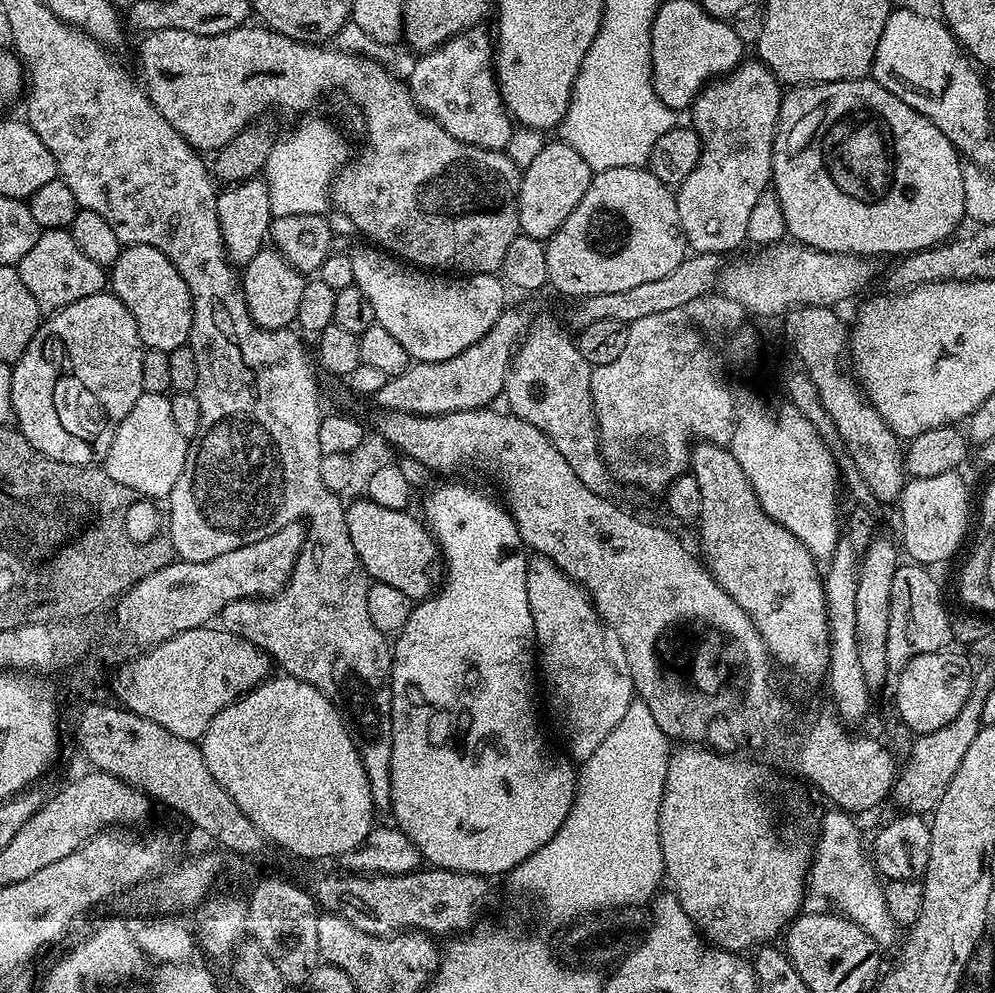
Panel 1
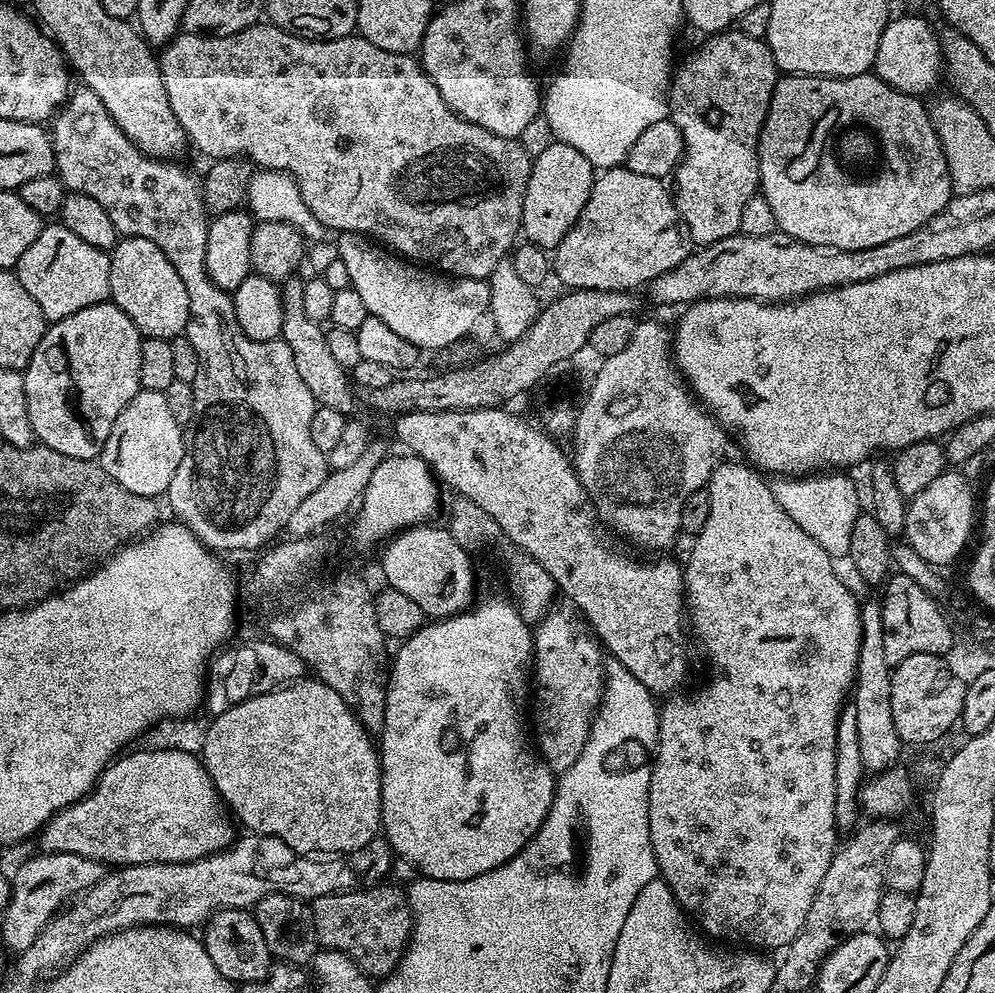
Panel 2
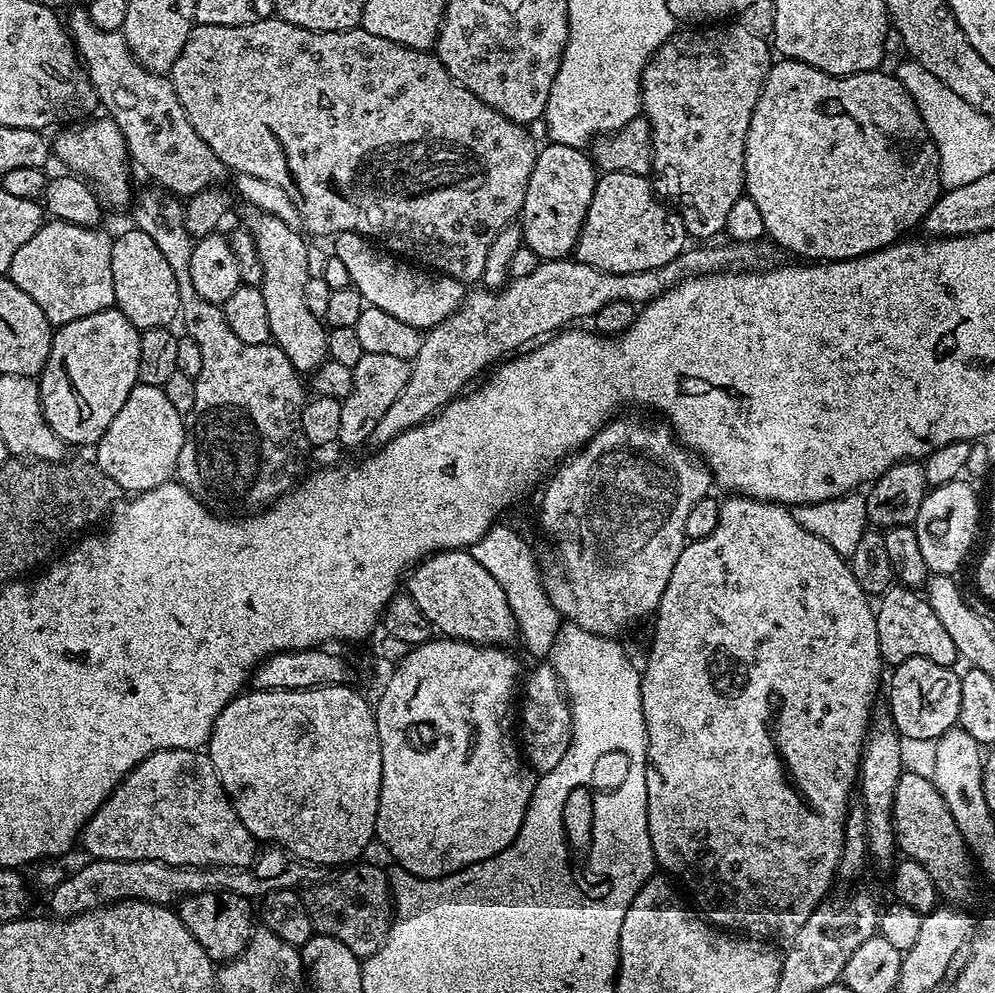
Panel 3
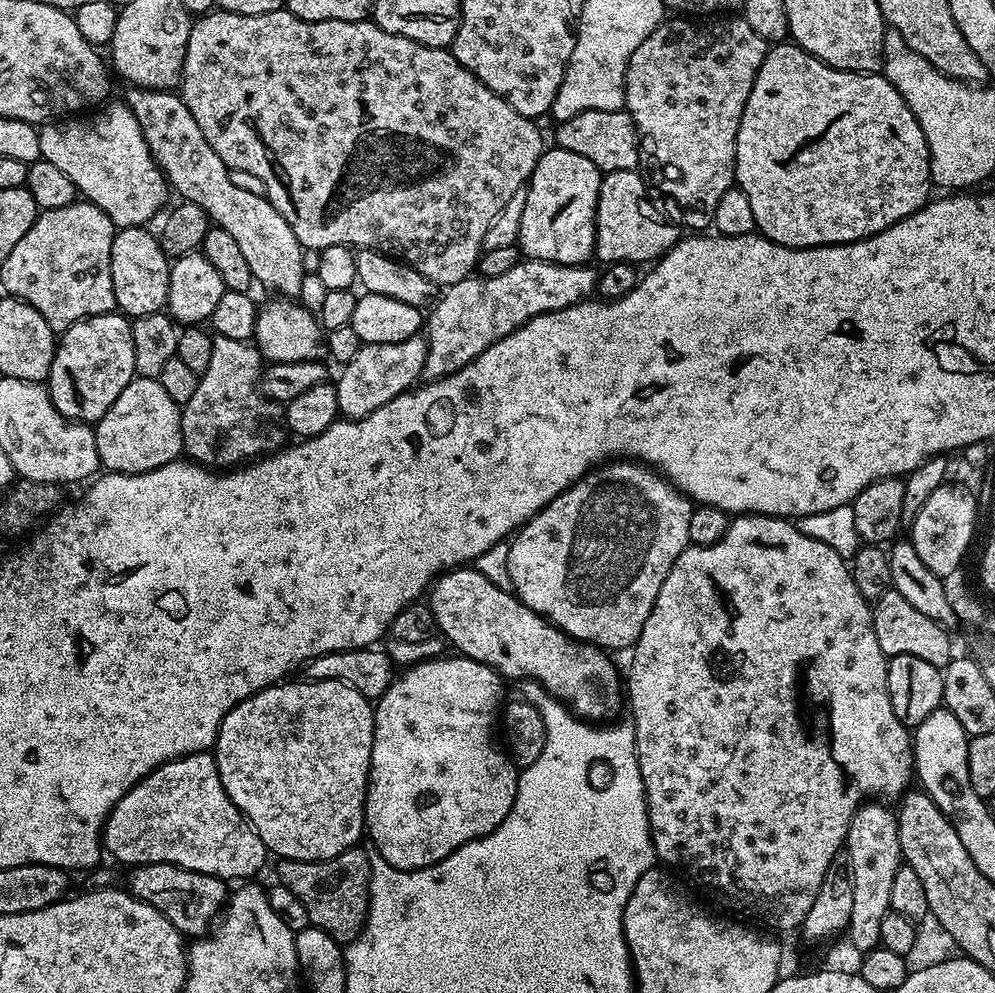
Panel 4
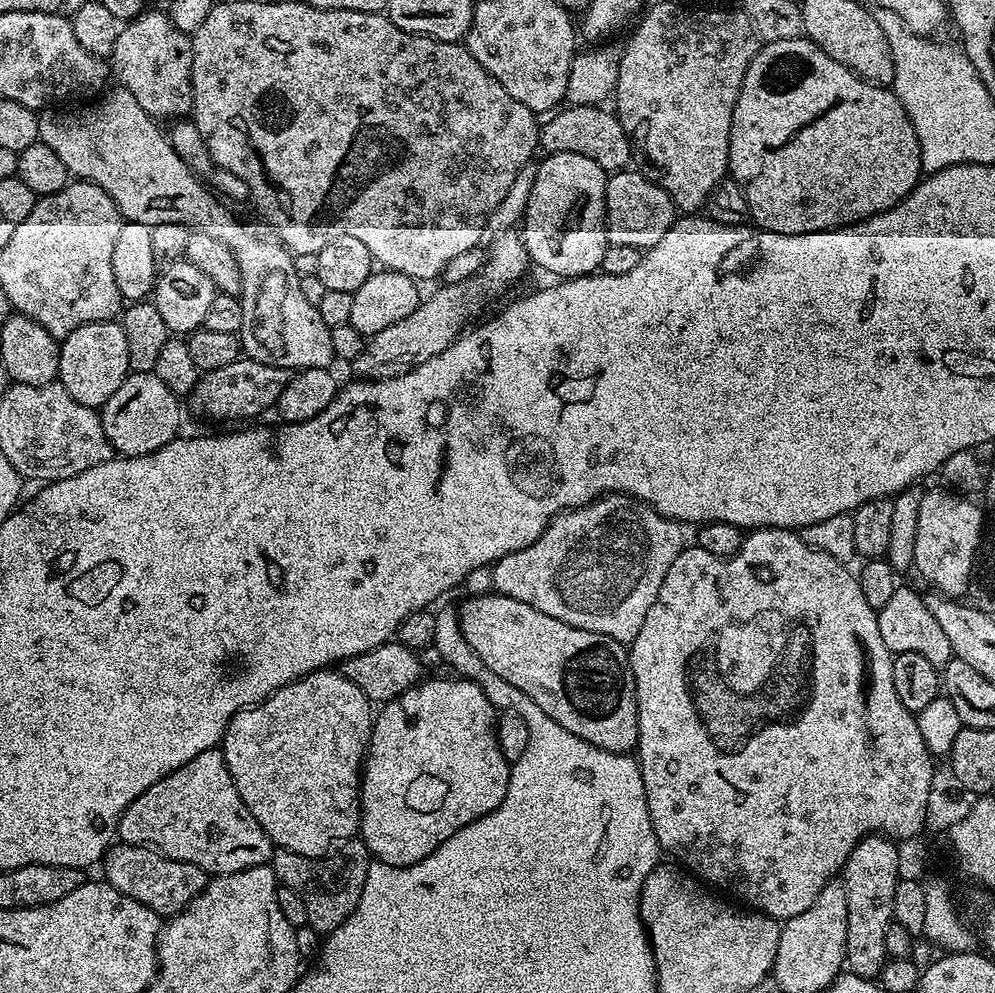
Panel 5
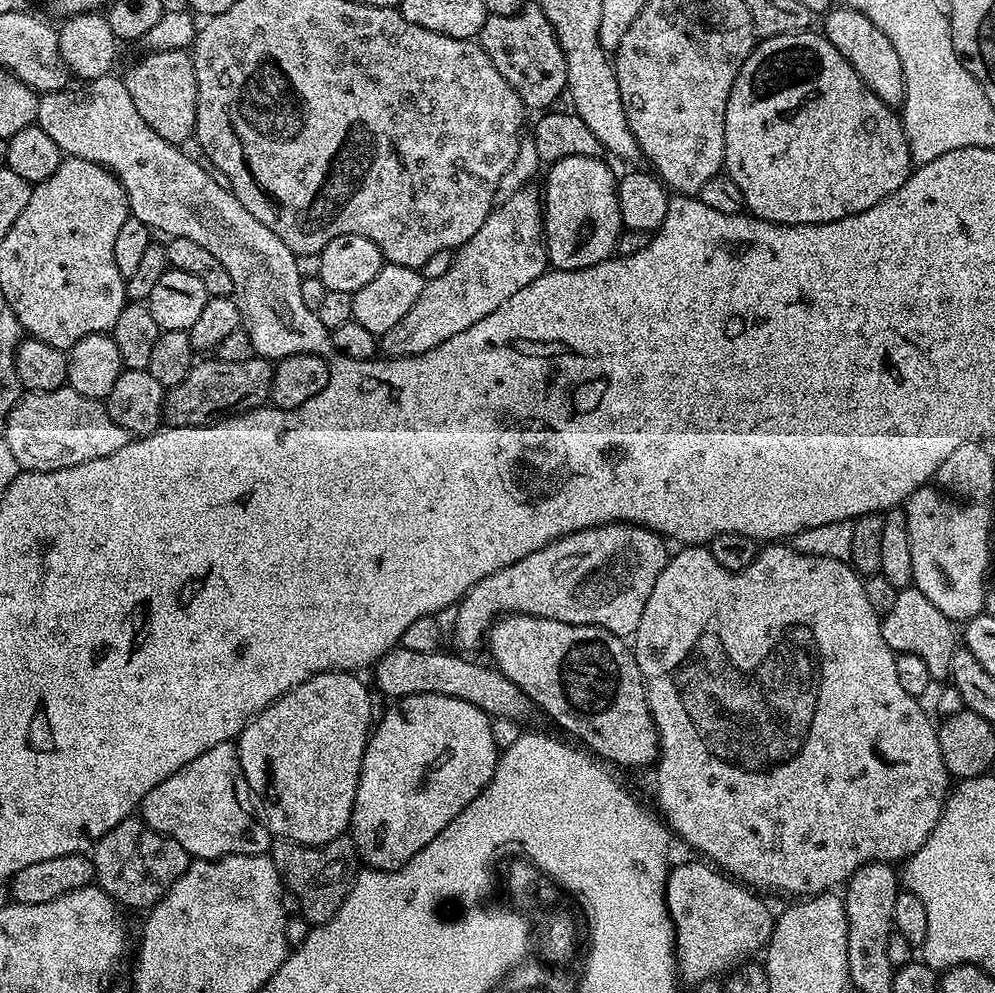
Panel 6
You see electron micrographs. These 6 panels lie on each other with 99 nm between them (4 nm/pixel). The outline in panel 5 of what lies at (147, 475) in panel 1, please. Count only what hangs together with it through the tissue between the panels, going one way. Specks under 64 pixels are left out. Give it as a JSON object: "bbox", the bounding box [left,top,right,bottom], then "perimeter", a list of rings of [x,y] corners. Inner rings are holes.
{"bbox":[99,371,181,456],"perimeter":[[[155,371],[132,372],[114,394],[99,409],[102,430],[106,430],[106,438],[110,442],[113,453],[120,456],[145,456],[154,454],[154,450],[162,450],[171,440],[177,439],[180,428],[181,401],[156,376]]]}

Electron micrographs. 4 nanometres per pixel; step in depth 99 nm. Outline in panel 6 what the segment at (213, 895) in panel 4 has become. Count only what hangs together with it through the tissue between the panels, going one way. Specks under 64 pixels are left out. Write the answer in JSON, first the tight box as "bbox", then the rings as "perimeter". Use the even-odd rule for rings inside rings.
{"bbox":[90,818,190,910],"perimeter":[[[140,818],[118,822],[114,830],[110,830],[94,845],[90,859],[98,887],[117,905],[141,910],[153,908],[190,863],[188,852],[182,850],[178,842],[148,827]]]}

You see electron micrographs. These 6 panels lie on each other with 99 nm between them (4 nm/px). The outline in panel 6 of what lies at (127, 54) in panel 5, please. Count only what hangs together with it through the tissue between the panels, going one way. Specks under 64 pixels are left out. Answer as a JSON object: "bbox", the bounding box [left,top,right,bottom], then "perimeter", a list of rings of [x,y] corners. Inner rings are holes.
{"bbox":[122,50,198,145],"perimeter":[[[162,50],[161,52],[150,52],[141,55],[141,60],[137,64],[132,64],[128,68],[128,73],[123,73],[122,79],[126,86],[126,90],[130,92],[130,96],[133,99],[135,109],[142,116],[143,121],[150,126],[150,129],[154,130],[154,133],[158,134],[159,137],[164,138],[166,142],[174,145],[183,145],[183,140],[191,141],[193,139],[196,130],[196,111],[198,110],[198,78],[194,74],[194,62],[192,61],[191,55],[185,50]]]}

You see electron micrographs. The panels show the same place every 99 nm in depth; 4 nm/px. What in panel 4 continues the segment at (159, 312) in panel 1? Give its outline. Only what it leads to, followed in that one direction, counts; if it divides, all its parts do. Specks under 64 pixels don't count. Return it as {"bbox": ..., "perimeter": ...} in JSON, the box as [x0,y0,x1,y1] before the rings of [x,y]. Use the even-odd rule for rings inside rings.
{"bbox":[110,227,170,318],"perimeter":[[[147,227],[122,228],[117,231],[114,242],[110,246],[110,278],[114,282],[114,298],[116,307],[129,318],[164,312],[168,302],[168,287],[170,286],[170,258],[162,250],[159,239],[148,233]]]}

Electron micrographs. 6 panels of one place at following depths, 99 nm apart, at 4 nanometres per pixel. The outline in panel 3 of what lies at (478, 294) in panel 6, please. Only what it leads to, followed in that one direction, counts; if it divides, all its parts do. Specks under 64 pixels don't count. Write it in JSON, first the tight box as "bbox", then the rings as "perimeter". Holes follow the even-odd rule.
{"bbox":[338,352,412,448],"perimeter":[[[365,352],[352,368],[353,388],[342,400],[342,422],[338,426],[338,441],[348,448],[356,448],[359,444],[368,444],[374,434],[374,426],[378,426],[378,418],[386,414],[387,408],[398,398],[398,393],[412,373],[409,361],[394,358],[394,354],[370,354]]]}

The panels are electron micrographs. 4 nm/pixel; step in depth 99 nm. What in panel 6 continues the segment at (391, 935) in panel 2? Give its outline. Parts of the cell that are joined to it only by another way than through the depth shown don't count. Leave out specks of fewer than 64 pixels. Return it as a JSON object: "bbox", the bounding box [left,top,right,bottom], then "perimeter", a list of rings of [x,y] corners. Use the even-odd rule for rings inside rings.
{"bbox":[270,834,362,926],"perimeter":[[[345,834],[322,845],[295,844],[292,840],[273,839],[270,855],[280,875],[280,883],[298,898],[300,916],[312,926],[330,922],[346,902],[362,861],[356,854],[356,843]]]}

